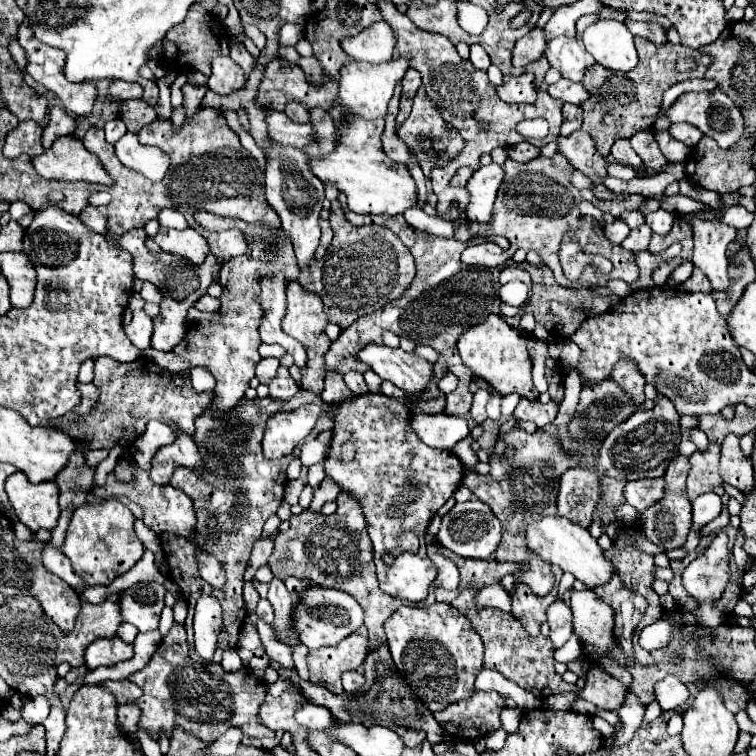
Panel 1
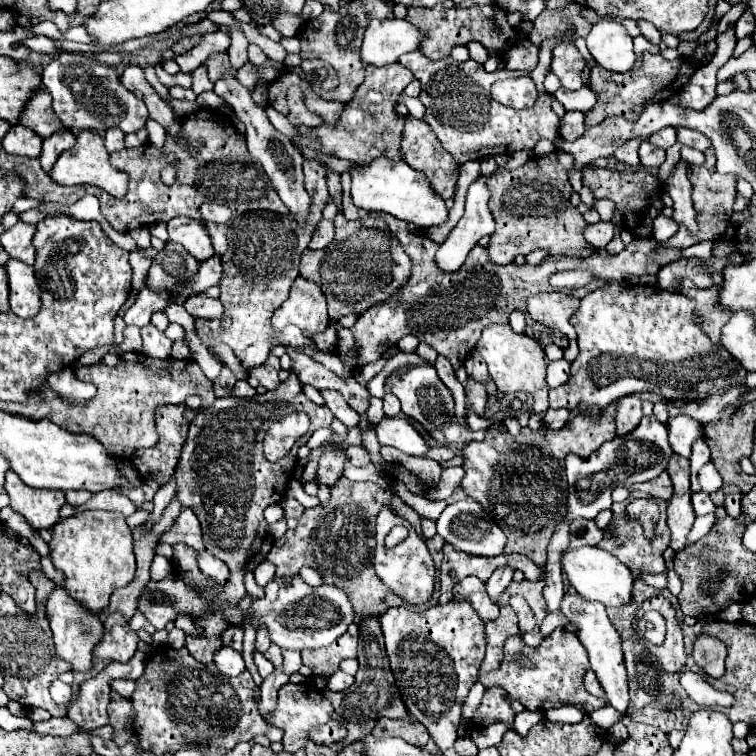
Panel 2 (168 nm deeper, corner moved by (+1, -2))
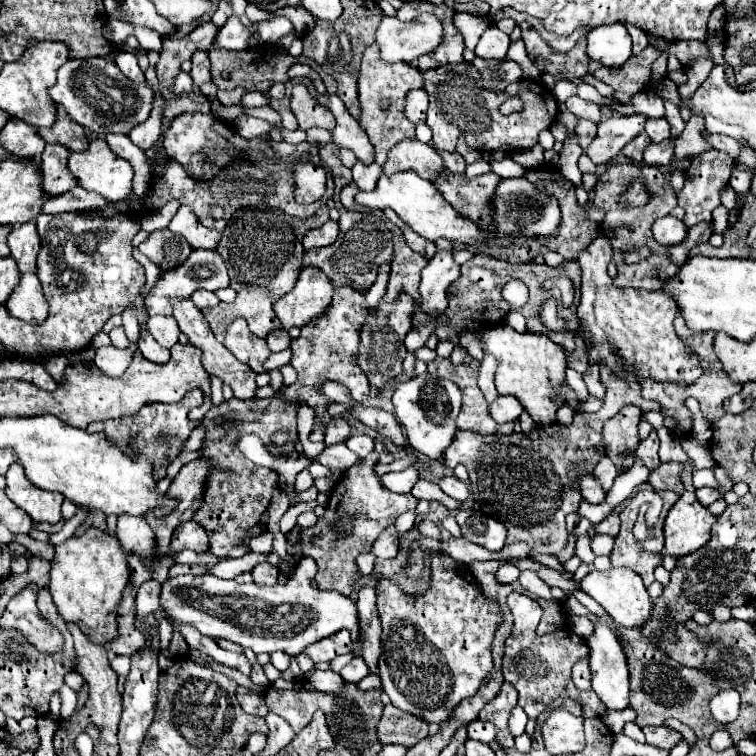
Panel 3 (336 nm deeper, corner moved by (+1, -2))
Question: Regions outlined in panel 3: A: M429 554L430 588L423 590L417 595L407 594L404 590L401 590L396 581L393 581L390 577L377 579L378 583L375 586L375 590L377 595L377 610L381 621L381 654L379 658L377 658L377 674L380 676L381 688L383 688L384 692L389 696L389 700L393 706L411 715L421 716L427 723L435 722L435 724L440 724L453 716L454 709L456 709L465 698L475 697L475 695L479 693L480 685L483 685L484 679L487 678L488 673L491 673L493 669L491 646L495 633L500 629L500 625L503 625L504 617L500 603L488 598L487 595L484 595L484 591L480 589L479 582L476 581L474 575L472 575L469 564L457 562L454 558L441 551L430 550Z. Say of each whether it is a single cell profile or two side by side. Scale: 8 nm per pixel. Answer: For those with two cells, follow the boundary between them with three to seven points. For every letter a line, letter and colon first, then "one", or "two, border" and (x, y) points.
A: one

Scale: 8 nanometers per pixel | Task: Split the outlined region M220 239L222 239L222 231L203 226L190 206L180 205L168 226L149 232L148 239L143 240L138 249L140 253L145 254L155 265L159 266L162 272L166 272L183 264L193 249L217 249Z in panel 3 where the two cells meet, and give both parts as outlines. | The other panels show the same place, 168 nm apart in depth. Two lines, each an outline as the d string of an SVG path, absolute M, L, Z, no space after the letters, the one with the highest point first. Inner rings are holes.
M188 205L179 206L167 228L184 236L193 249L217 249L222 239L222 231L203 226L194 210Z
M167 227L149 232L148 239L143 240L138 249L162 272L183 264L193 250L184 236L171 232Z

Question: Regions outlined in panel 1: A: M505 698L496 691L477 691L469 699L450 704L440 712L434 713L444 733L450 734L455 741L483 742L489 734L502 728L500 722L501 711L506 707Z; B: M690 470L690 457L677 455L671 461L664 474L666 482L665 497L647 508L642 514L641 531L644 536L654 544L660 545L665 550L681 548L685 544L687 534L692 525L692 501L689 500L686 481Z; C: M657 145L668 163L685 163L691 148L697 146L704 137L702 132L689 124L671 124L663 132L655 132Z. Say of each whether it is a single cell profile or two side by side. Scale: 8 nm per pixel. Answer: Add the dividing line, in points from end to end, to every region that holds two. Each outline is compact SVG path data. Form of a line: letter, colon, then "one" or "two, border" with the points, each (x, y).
A: one
B: one
C: two, border (668, 129), (674, 137), (690, 148)

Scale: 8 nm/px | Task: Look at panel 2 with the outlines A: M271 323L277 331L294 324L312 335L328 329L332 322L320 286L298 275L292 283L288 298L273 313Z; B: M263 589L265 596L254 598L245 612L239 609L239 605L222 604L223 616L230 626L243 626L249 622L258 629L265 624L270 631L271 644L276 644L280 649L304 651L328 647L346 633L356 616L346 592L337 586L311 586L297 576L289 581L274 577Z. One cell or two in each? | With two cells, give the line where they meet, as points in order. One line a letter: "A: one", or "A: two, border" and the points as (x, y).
A: one
B: one

